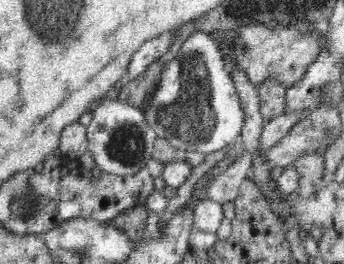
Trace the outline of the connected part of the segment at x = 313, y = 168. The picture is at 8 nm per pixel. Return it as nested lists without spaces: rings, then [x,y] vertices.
[[[310,153],[300,157],[291,166],[300,175],[298,193],[312,195],[321,190],[324,185],[323,176],[325,174],[325,162],[322,156]]]

